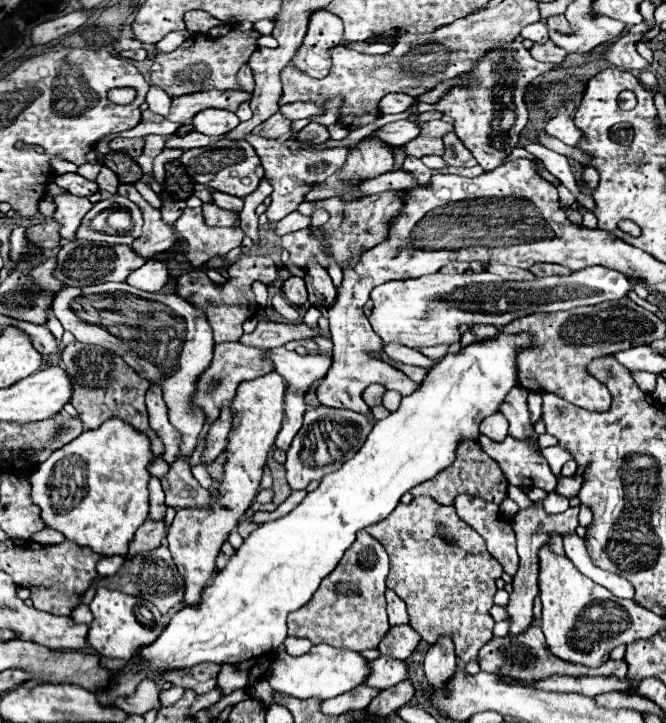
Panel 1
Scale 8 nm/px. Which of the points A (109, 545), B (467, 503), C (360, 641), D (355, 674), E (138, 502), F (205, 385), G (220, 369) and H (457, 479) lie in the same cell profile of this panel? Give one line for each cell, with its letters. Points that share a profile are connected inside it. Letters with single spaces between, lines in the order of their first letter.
A E
B
C
D
F G
H

